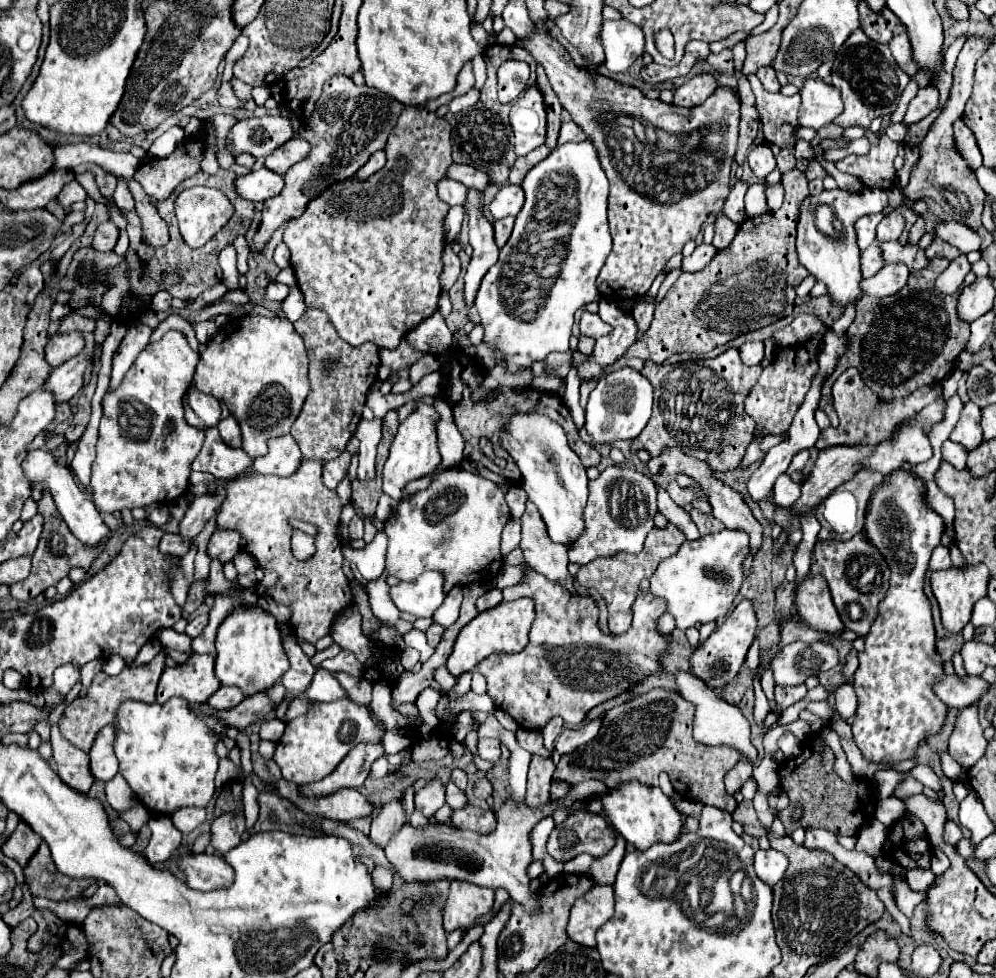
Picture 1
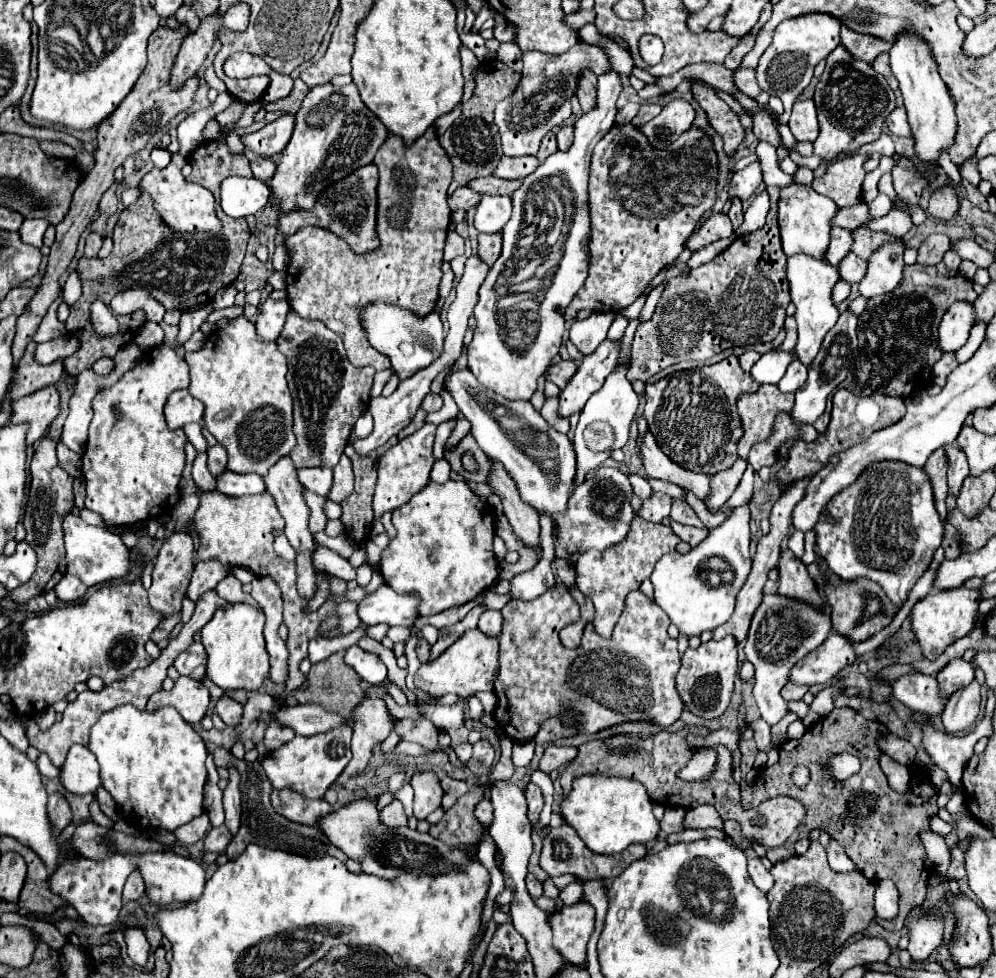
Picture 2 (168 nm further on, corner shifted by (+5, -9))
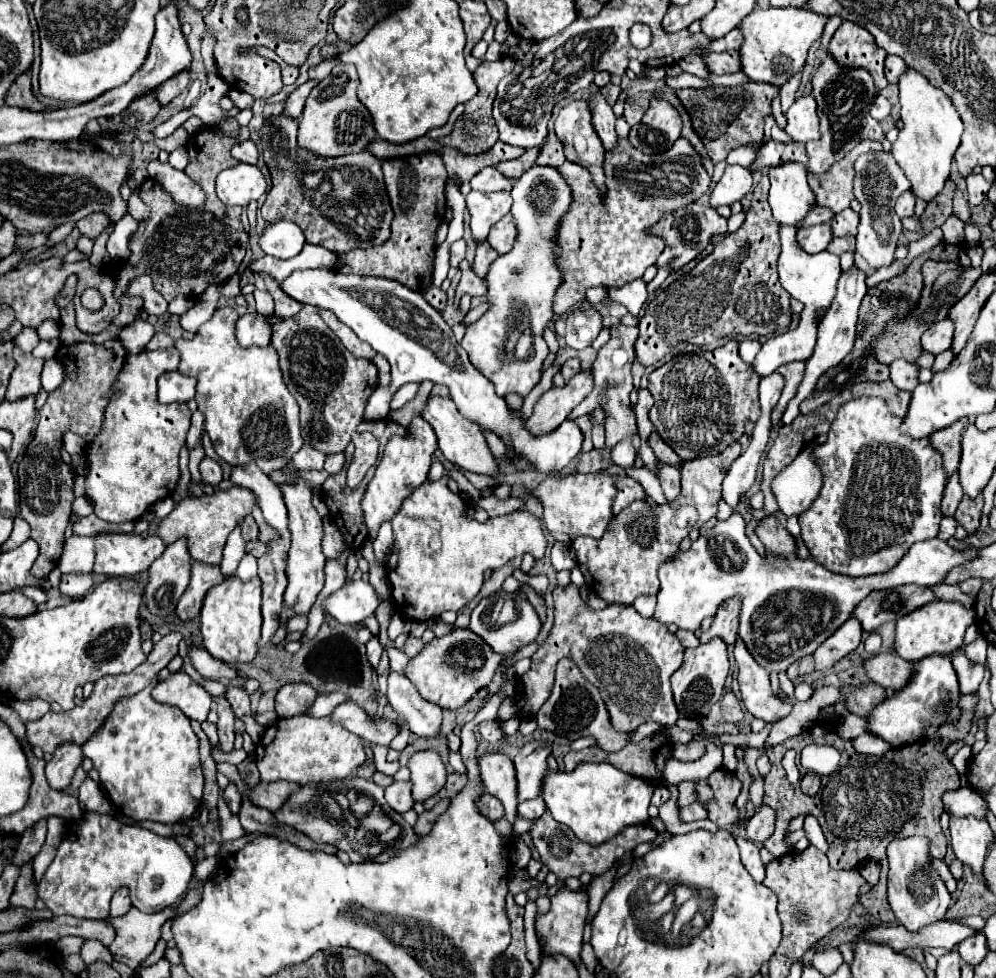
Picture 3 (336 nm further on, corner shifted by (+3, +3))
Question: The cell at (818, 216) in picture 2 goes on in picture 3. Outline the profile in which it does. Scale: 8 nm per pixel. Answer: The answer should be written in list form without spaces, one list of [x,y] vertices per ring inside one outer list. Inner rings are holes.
[[[783,162],[769,168],[769,206],[779,224],[795,226],[815,206],[815,194],[807,184],[807,168],[801,162]]]

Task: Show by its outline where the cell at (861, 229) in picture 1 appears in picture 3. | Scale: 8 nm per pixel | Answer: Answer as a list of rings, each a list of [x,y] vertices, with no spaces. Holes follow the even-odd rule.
[[[817,224],[811,228],[797,230],[797,240],[799,240],[799,248],[803,248],[805,252],[817,254],[817,252],[823,252],[827,244],[833,240],[833,232],[829,224]]]

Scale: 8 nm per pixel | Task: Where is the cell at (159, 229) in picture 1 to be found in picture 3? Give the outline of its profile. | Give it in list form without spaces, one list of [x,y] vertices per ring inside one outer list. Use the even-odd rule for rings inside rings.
[[[29,70],[23,72],[23,76],[17,76],[15,84],[7,92],[5,104],[27,108],[27,110],[43,110],[45,108],[45,104],[31,92],[31,72]]]

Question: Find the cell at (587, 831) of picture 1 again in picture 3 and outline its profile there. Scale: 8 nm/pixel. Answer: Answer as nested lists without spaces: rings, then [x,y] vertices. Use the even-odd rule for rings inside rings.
[[[545,812],[541,818],[535,820],[535,824],[529,828],[529,834],[531,834],[531,842],[533,846],[537,848],[539,856],[541,856],[541,862],[563,882],[571,876],[579,878],[583,872],[589,872],[591,876],[599,876],[603,872],[607,872],[617,860],[623,858],[625,852],[633,850],[637,844],[641,842],[653,842],[657,832],[653,830],[651,824],[637,824],[635,828],[625,828],[619,836],[615,836],[615,840],[607,840],[607,844],[601,844],[601,846],[591,846],[591,844],[585,844],[581,842],[573,832],[571,828],[567,828],[565,824],[559,824],[551,818],[549,812]]]

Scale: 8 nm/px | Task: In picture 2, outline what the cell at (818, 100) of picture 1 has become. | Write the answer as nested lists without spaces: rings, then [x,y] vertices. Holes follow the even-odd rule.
[[[797,100],[793,104],[789,128],[799,142],[805,142],[805,140],[813,142],[817,138],[819,120],[817,120],[817,108],[815,108],[813,100]]]

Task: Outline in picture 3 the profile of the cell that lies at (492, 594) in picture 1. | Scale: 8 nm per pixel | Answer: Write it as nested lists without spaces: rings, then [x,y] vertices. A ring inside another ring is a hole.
[[[483,598],[471,612],[471,620],[467,628],[475,632],[479,638],[483,638],[493,652],[501,656],[509,656],[519,652],[523,646],[535,642],[541,622],[531,602],[527,600],[517,602],[515,606],[517,618],[505,626],[491,626],[487,622],[487,614],[491,614],[491,610],[493,610],[491,598]]]

